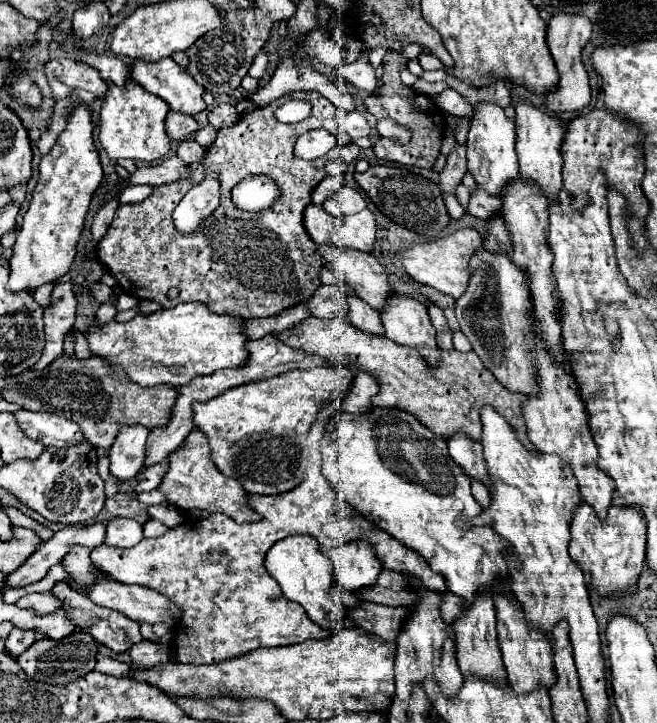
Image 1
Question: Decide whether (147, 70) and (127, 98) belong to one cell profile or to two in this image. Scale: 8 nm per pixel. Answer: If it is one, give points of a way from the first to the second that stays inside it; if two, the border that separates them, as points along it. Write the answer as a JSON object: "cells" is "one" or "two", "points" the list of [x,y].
{"cells":"two","points":[[132,82],[137,82],[145,91],[166,101],[170,110]]}

